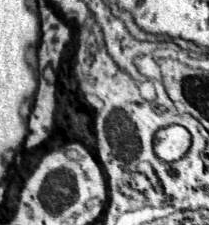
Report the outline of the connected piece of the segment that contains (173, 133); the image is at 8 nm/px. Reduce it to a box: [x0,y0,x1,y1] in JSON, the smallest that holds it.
[155,124,191,162]

